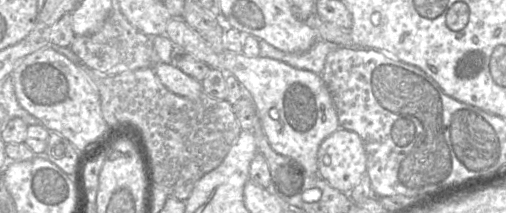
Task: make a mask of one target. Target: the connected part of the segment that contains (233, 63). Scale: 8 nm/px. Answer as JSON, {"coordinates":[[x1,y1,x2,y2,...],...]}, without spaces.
{"coordinates":[[172,18,165,35,197,60,225,75,232,74,253,100,264,134,272,149,299,162,308,173,318,175,317,153,321,143,340,128,337,111,320,74,294,68,269,57,248,58,242,52,215,52,183,18]]}

